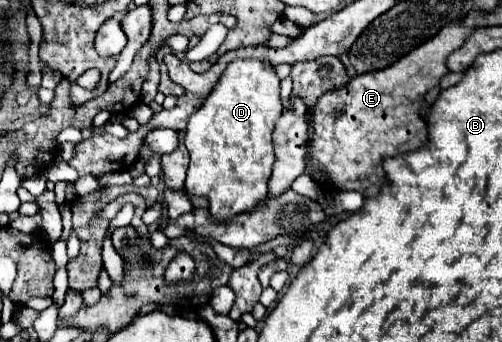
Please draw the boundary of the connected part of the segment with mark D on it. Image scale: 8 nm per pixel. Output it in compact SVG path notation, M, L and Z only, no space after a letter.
M233 60L219 84L203 102L203 108L191 116L185 134L185 146L191 154L185 190L189 196L201 196L209 200L209 216L213 220L231 220L241 212L253 212L267 196L267 180L271 176L273 154L273 130L281 116L279 78L267 60Z

